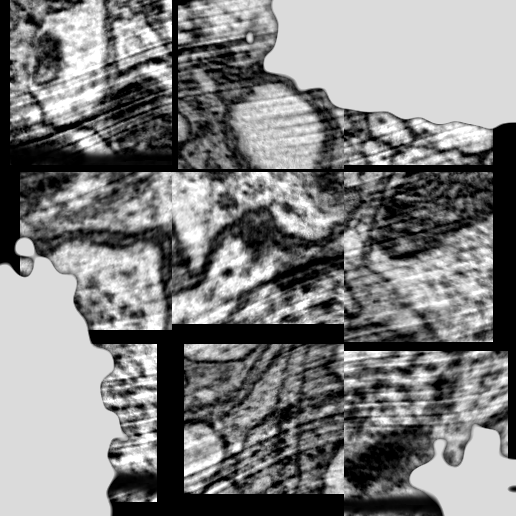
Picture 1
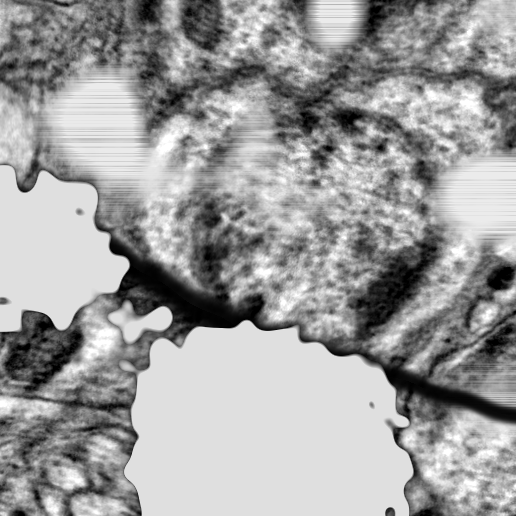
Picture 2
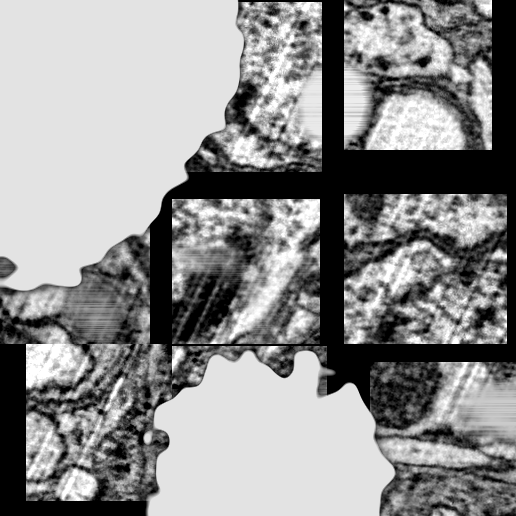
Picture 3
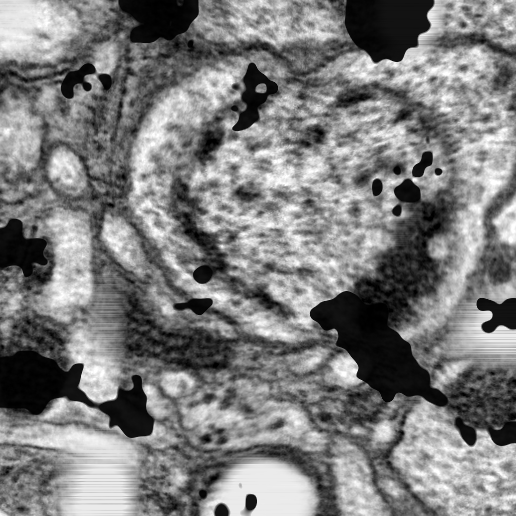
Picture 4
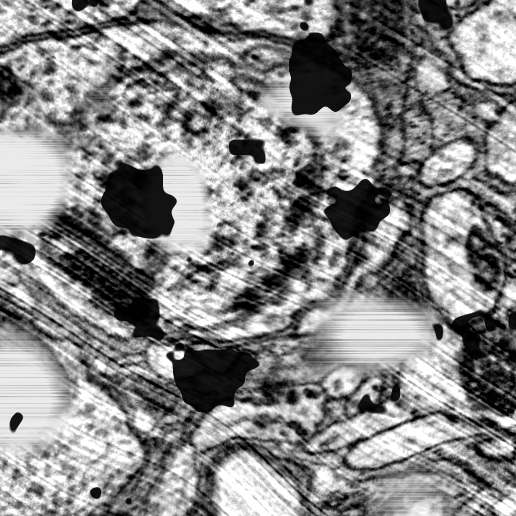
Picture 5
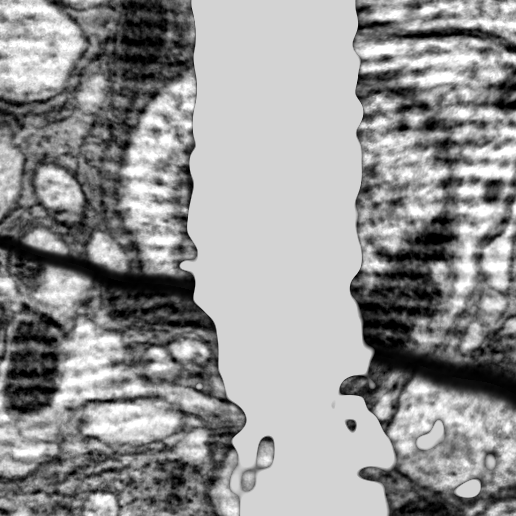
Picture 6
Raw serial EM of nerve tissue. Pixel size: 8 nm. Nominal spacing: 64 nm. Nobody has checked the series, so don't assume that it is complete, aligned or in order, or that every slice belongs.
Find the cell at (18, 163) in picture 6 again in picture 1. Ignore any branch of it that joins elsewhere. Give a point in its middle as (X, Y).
(197, 456)

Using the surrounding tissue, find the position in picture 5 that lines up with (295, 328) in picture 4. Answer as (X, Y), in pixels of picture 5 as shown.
(217, 323)

